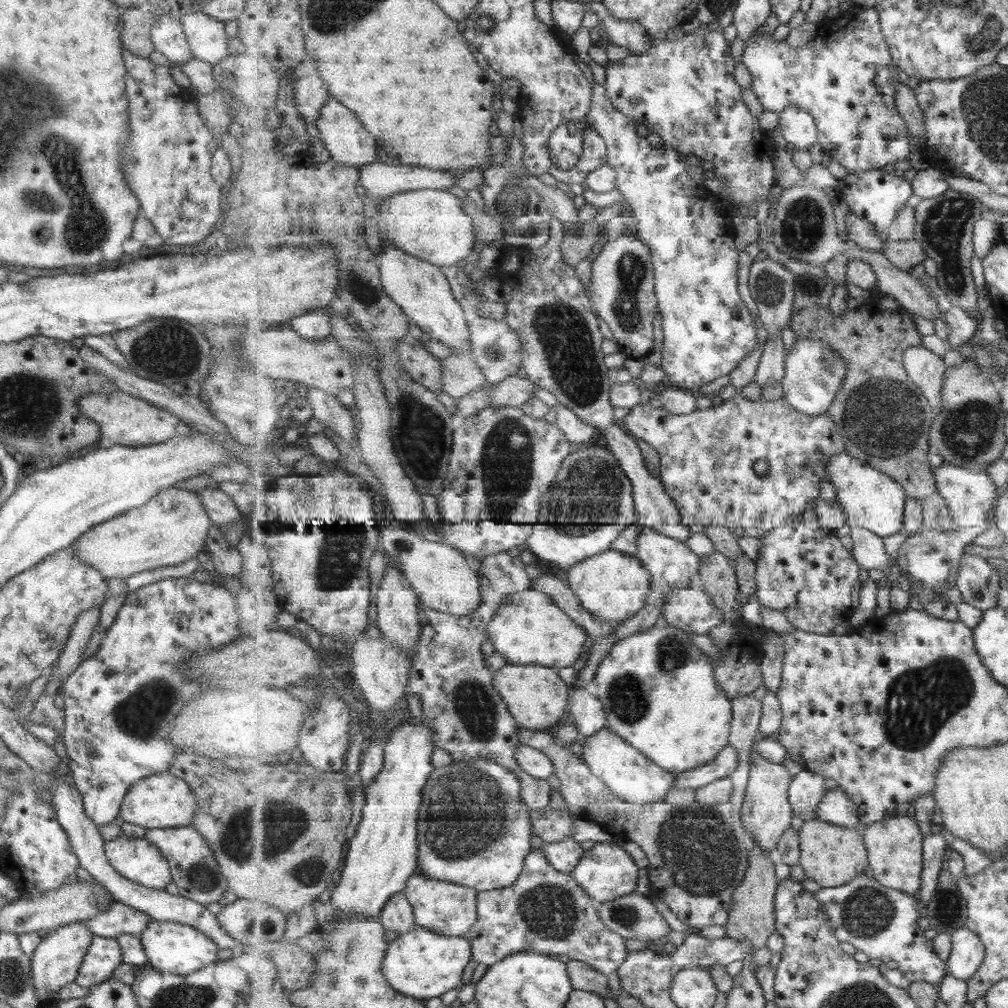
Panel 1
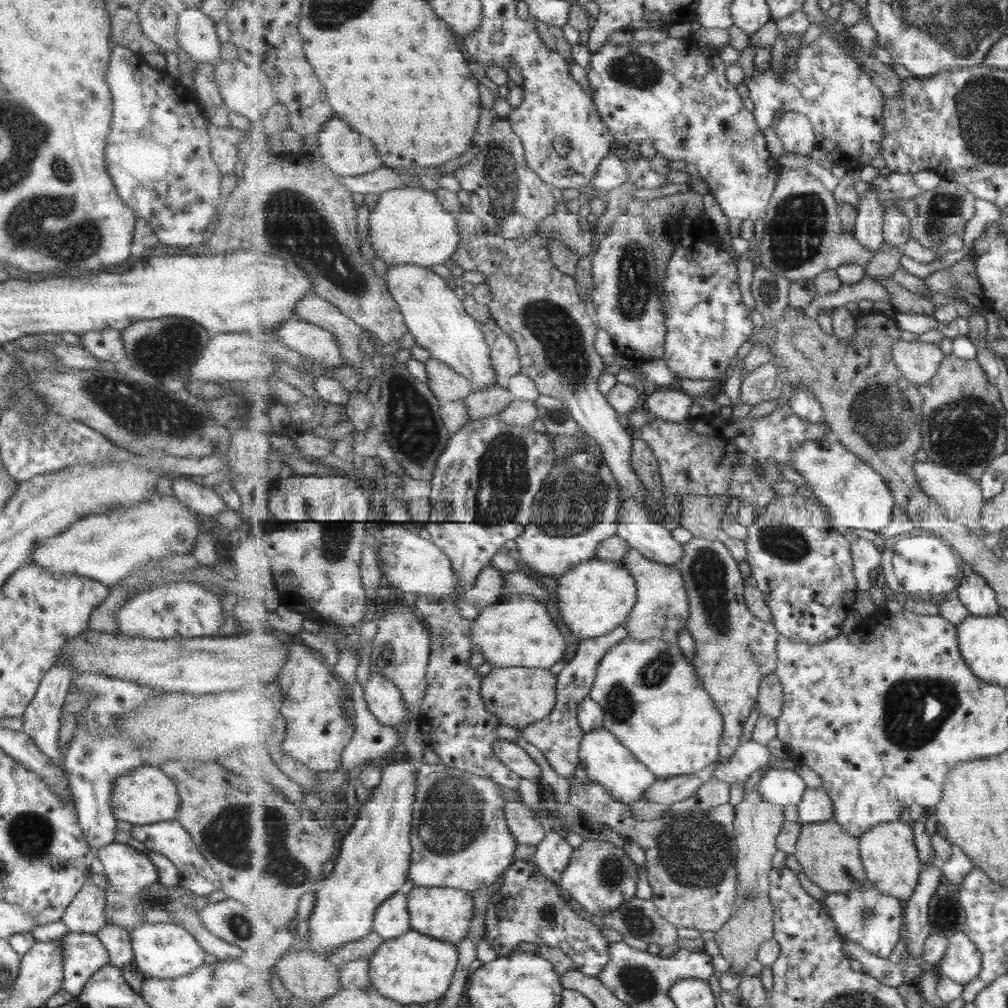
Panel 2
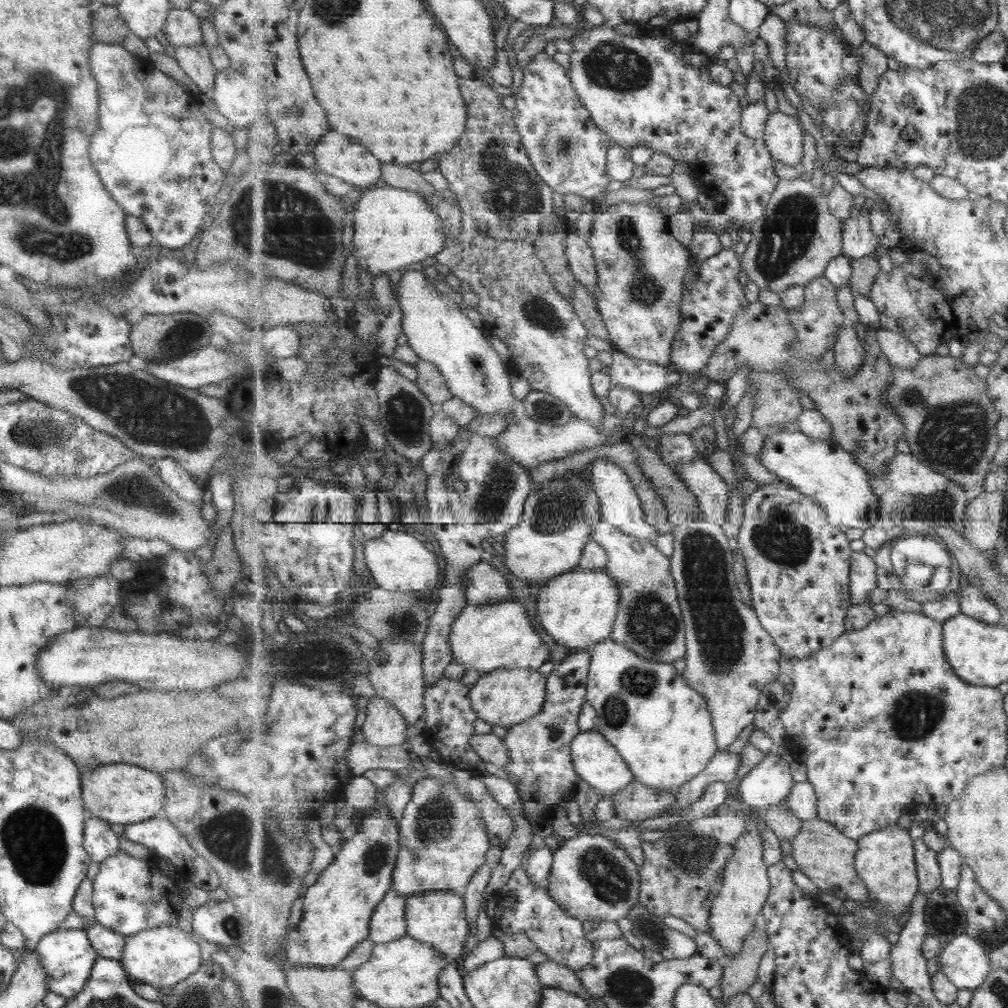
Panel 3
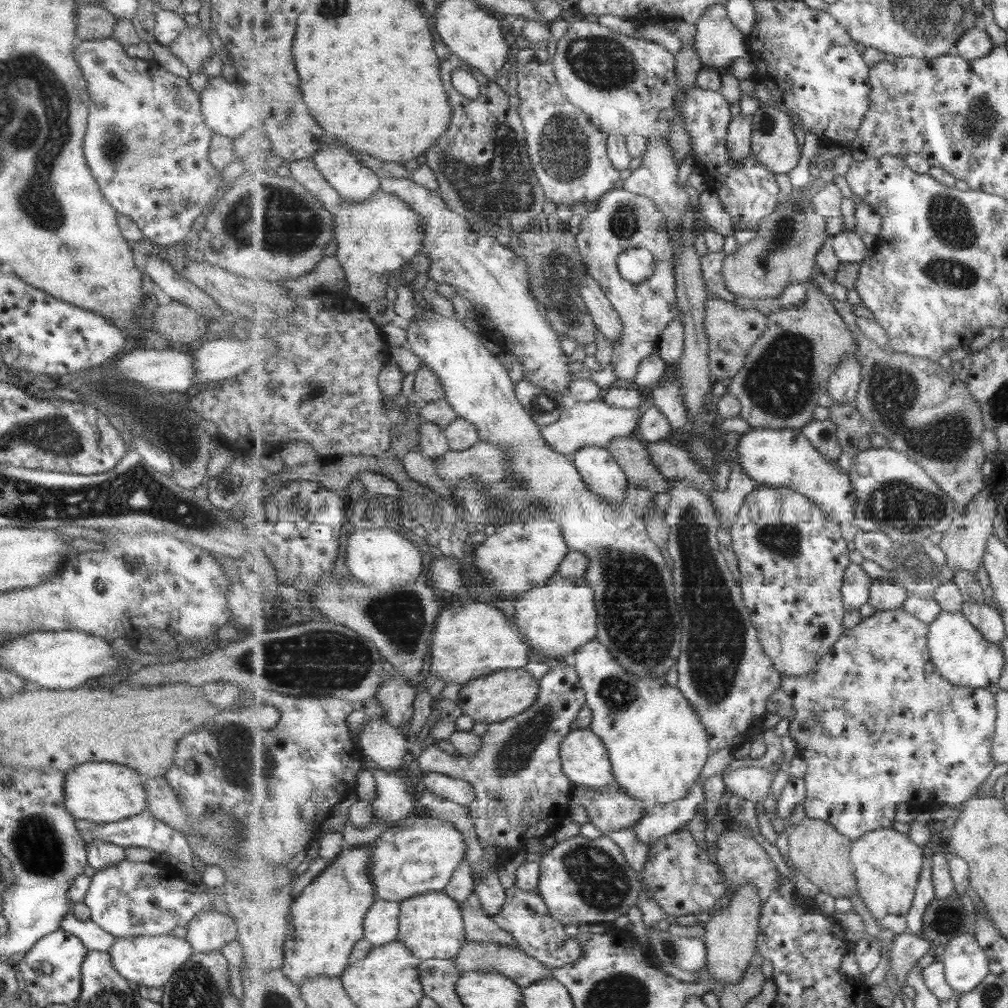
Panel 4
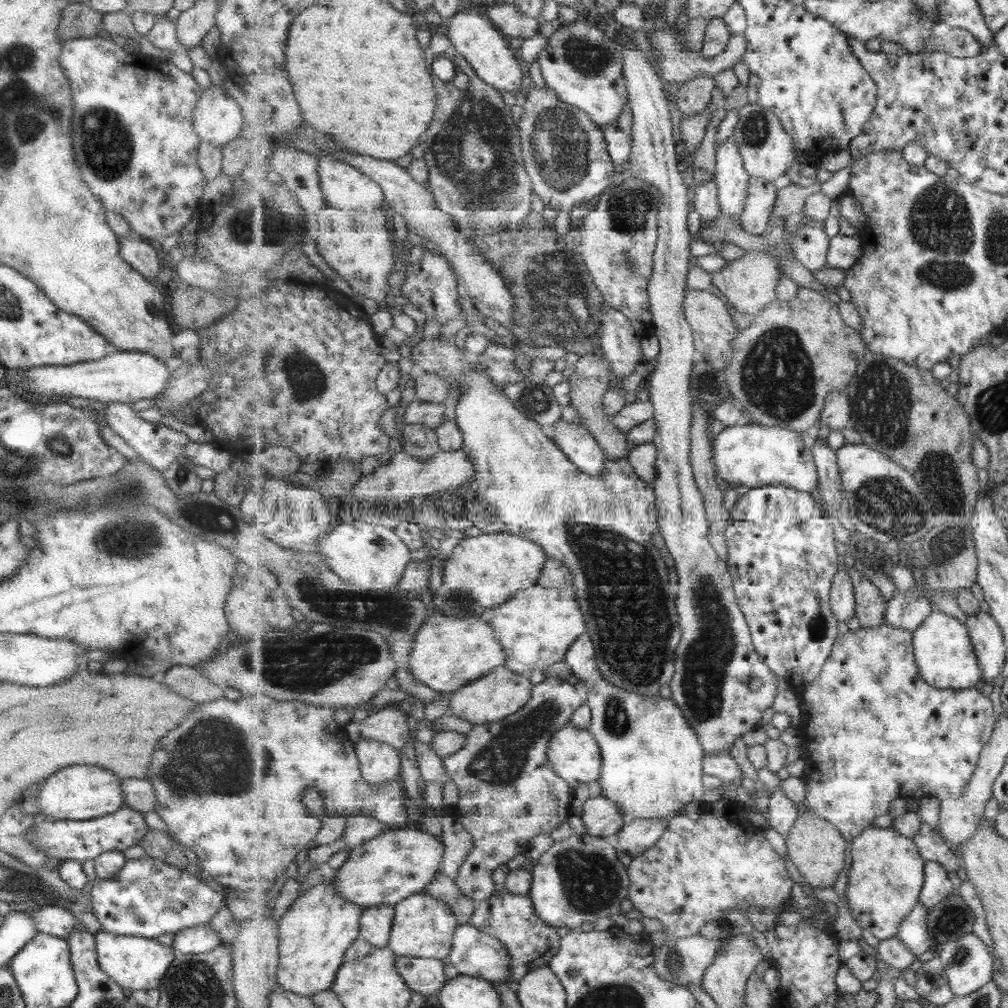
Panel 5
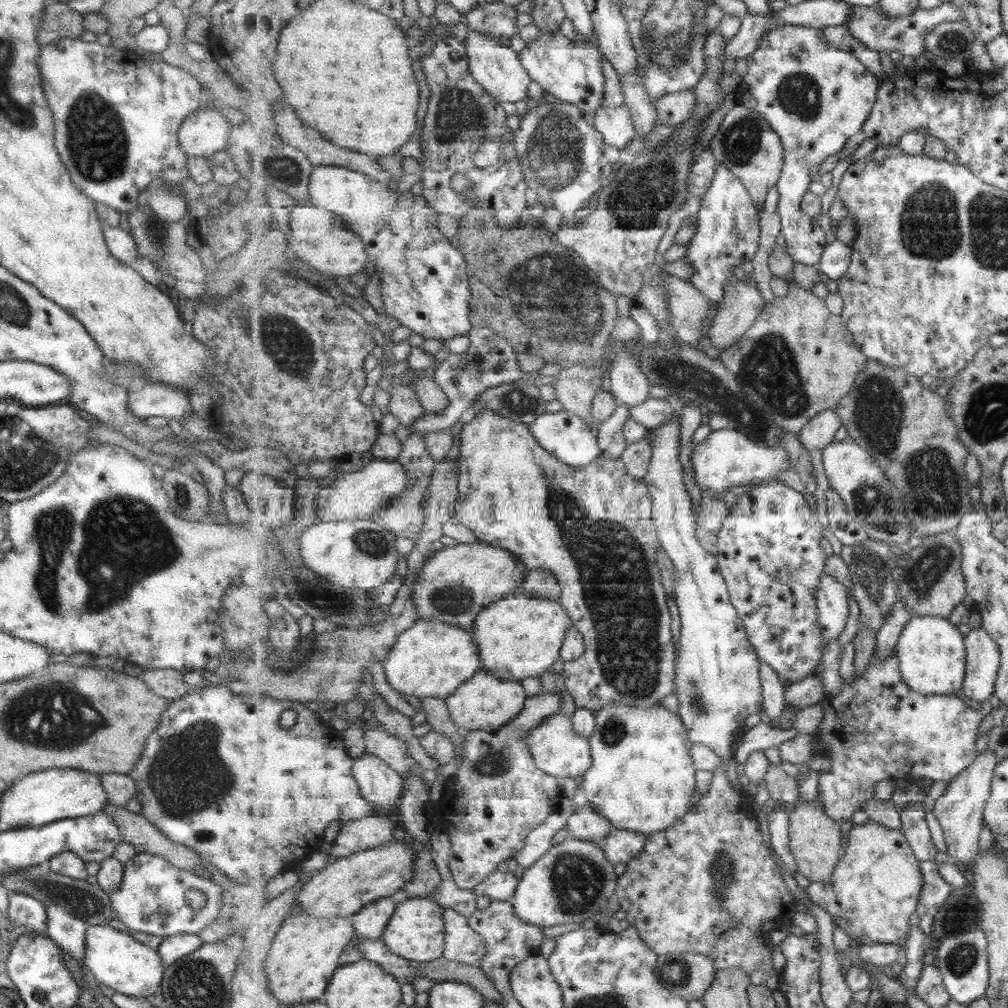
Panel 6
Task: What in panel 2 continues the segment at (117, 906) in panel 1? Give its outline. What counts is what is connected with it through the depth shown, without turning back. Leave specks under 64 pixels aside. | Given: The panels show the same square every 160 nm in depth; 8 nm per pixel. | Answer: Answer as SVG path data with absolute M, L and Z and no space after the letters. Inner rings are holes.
M89 881L85 882L67 905L60 921L68 928L68 932L95 935L103 925L107 925L104 915L104 890Z

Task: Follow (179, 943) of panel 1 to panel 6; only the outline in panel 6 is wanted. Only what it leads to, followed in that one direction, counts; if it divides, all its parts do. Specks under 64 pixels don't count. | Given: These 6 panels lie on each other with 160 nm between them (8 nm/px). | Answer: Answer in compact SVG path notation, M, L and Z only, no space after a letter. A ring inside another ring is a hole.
M109 925L86 926L82 964L107 992L144 999L159 991L164 969L155 949L139 944L129 933L118 931Z

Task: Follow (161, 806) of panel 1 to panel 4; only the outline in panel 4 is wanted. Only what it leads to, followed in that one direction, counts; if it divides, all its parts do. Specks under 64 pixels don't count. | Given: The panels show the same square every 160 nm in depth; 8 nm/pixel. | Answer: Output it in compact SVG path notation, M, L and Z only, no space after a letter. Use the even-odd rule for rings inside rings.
M86 762L64 775L62 803L77 820L101 824L115 822L146 810L144 783L134 770L110 762Z

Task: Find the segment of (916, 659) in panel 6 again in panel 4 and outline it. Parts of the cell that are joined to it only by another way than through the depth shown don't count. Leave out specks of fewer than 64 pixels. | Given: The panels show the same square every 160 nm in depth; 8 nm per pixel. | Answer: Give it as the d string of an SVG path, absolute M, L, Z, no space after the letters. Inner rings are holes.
M945 611L939 614L930 626L931 661L943 678L959 686L971 688L987 688L999 682L1005 666L1003 648L1000 643L995 645L991 640L987 640L986 635L971 623L965 614Z

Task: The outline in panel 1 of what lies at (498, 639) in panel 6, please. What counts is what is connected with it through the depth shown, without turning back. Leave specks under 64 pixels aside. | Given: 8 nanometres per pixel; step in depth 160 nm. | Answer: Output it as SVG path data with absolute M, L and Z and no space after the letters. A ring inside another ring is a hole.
M611 549L568 568L566 582L580 597L581 606L589 612L595 613L603 621L621 623L647 606L652 575L641 558Z

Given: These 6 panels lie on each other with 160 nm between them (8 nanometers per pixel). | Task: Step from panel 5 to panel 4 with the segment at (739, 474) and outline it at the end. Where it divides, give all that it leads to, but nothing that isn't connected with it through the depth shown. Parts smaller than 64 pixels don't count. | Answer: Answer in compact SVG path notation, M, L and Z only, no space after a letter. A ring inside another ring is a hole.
M752 427L740 435L738 462L745 472L761 485L791 487L822 506L827 516L837 522L853 522L858 511L858 495L854 492L847 468L830 462L803 434L803 429L762 429Z

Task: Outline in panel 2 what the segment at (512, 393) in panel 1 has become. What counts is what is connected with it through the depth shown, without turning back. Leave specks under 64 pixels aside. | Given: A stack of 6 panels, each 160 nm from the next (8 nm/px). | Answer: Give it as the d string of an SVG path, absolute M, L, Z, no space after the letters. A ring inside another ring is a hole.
M503 385L479 390L464 399L469 409L470 420L481 420L487 416L498 415L514 400L513 394Z

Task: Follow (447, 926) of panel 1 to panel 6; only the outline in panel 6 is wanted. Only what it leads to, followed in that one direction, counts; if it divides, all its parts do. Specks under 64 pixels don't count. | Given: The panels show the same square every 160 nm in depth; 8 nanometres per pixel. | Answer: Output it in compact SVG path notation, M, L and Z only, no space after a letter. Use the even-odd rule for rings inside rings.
M411 897L404 902L399 902L382 939L395 954L415 962L427 962L441 958L446 949L444 910L443 906L430 898Z

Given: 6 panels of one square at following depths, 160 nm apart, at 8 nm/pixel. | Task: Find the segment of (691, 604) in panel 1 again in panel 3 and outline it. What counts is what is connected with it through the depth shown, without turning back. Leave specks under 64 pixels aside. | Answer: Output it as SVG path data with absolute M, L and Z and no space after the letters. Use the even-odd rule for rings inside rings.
M603 520L592 524L592 540L606 550L608 563L604 569L617 579L621 591L623 604L611 633L611 640L622 643L635 654L653 662L673 664L685 659L686 623L675 578L671 573L670 557L660 552L649 539L632 537Z

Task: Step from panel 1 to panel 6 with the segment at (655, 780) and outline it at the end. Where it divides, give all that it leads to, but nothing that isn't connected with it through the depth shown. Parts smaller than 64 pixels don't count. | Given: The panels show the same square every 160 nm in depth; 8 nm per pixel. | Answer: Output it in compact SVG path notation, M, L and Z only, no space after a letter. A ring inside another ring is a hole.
M563 714L547 718L541 726L533 729L526 740L534 755L538 767L557 778L577 778L583 776L594 764L590 739L583 737L575 730L571 719Z

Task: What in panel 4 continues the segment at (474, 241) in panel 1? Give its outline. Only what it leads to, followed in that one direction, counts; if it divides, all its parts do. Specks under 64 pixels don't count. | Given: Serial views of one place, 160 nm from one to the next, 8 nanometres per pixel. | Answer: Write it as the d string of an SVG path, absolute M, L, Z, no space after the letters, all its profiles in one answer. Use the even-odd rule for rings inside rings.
M382 188L365 202L349 203L334 214L335 238L332 254L345 274L350 296L362 307L385 296L391 277L404 270L427 240L422 215L409 202Z

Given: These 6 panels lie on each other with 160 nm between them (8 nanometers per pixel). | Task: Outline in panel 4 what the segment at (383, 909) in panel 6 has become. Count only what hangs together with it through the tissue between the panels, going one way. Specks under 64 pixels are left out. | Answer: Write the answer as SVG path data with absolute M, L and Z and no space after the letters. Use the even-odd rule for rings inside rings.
M378 899L370 907L365 920L364 938L375 947L397 941L400 931L401 902Z

